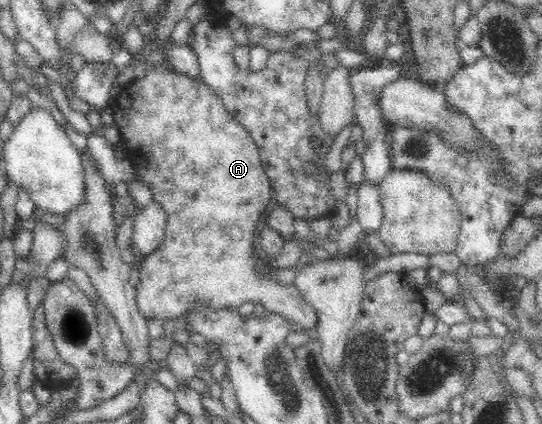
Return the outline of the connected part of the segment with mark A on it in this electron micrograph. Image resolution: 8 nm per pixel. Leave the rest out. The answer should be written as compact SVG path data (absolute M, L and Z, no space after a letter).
M166 62L157 65L146 63L145 68L146 77L131 81L111 103L126 157L141 173L143 183L152 190L153 199L168 215L162 245L144 257L139 271L135 300L140 316L146 321L182 318L192 309L196 297L212 307L236 307L252 301L294 322L298 330L315 333L319 317L296 286L284 286L267 275L260 278L254 270L252 235L260 217L275 205L256 142L248 130L228 113L223 101L202 81L197 83L192 78L177 75Z

